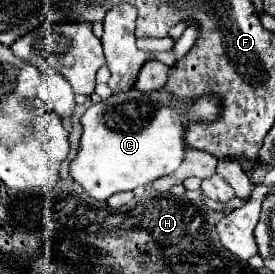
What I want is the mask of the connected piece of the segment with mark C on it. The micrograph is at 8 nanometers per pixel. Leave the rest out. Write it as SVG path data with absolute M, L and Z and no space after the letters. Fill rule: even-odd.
M131 90L113 98L115 102L97 102L83 114L79 152L69 166L69 176L95 200L107 200L117 192L147 186L177 170L183 160L183 116L173 110L165 92Z

